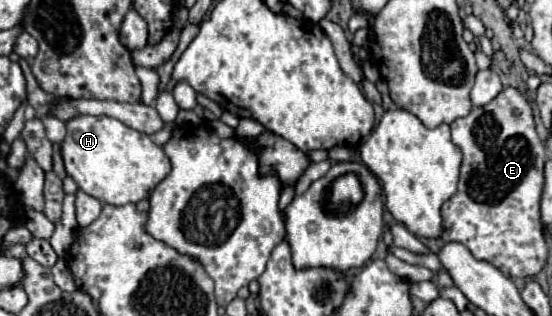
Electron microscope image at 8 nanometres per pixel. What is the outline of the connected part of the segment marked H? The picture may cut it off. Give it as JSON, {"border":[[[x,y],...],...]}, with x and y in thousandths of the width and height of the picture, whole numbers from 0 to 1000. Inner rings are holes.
{"border":[[[149,361],[120,386],[120,437],[109,475],[120,551],[141,582],[141,595],[203,652],[246,646],[268,627],[279,589],[308,544],[304,494],[268,424],[199,367]]]}

